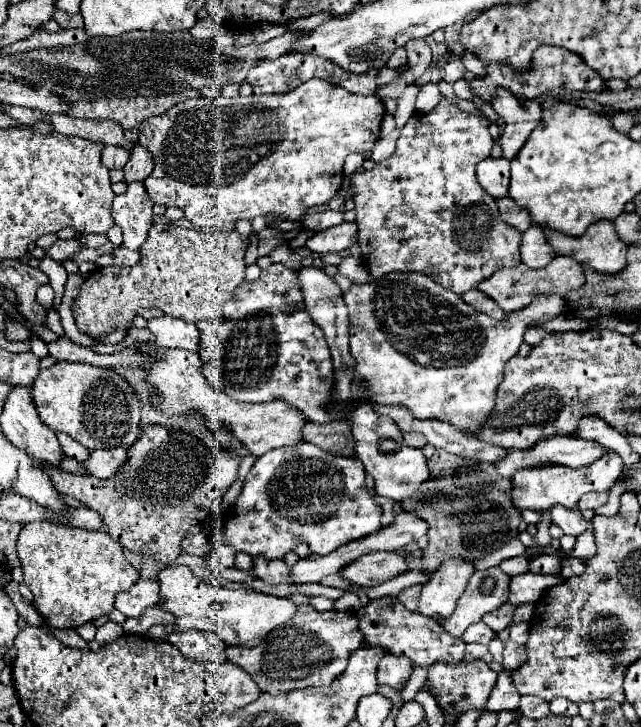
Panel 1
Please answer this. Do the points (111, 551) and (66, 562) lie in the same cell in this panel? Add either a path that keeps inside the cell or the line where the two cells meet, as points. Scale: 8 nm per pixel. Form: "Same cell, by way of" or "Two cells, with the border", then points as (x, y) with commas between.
Same cell, by way of (92, 558)

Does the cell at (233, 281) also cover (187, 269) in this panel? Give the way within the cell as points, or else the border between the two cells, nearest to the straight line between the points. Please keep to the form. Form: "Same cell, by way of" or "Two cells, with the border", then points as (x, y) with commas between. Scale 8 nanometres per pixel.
Same cell, by way of (211, 273)

